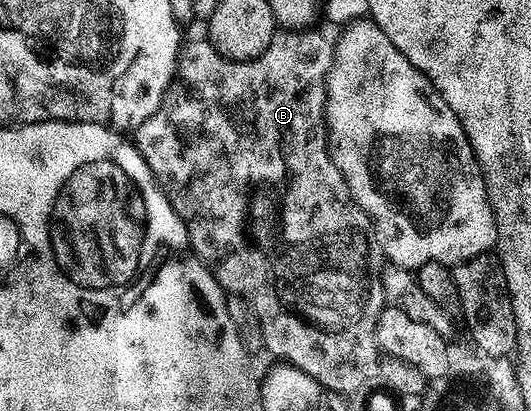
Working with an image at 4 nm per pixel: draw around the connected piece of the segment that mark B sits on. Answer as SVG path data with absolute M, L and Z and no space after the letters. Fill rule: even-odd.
M278 30L275 31L272 42L268 46L268 50L264 50L264 54L255 56L249 60L225 60L217 50L210 44L209 39L202 40L187 39L182 47L178 50L178 66L173 83L166 91L166 96L160 102L160 106L156 110L156 114L152 114L152 118L148 118L141 126L133 129L132 140L136 145L136 151L142 161L148 166L148 170L152 170L155 181L160 185L166 197L170 199L170 205L176 210L179 218L186 223L186 233L190 239L190 247L194 249L195 256L210 269L210 273L214 275L216 281L223 290L229 294L240 294L240 298L244 298L252 306L252 310L256 314L256 318L260 322L260 330L262 331L262 343L265 351L271 352L274 358L285 360L289 364L295 364L300 370L304 370L306 374L312 378L316 378L318 382L325 385L326 388L334 392L343 394L351 394L366 380L366 375L370 372L370 367L374 364L374 359L380 356L380 349L374 339L376 334L376 322L380 318L383 307L386 304L386 295L382 289L382 265L384 257L382 247L378 241L378 235L374 233L374 224L370 220L370 216L363 208L358 205L350 196L348 186L344 182L344 178L340 174L338 167L332 162L330 157L330 149L328 147L328 133L326 131L326 75L330 72L330 66L334 61L334 40L331 37L326 37L322 32L314 32L315 30Z

